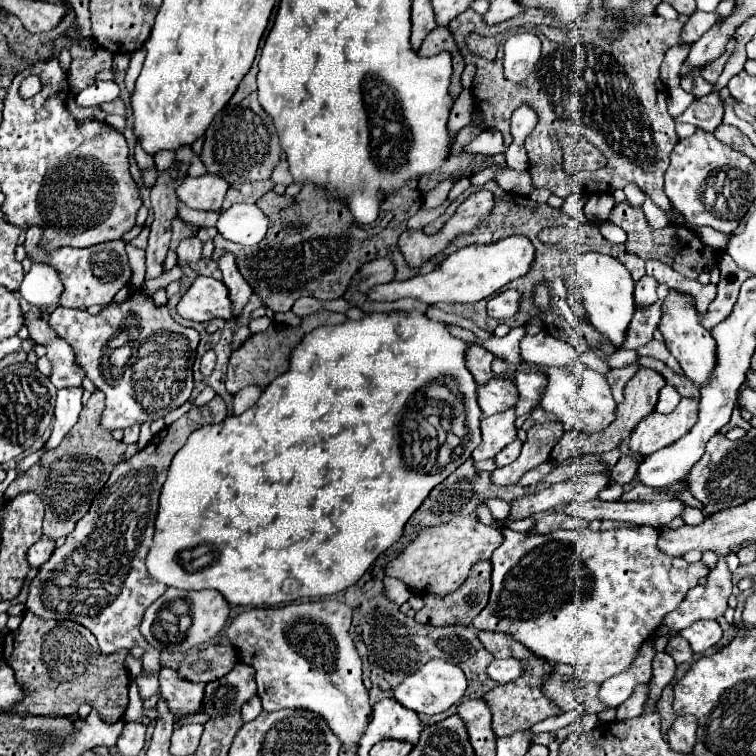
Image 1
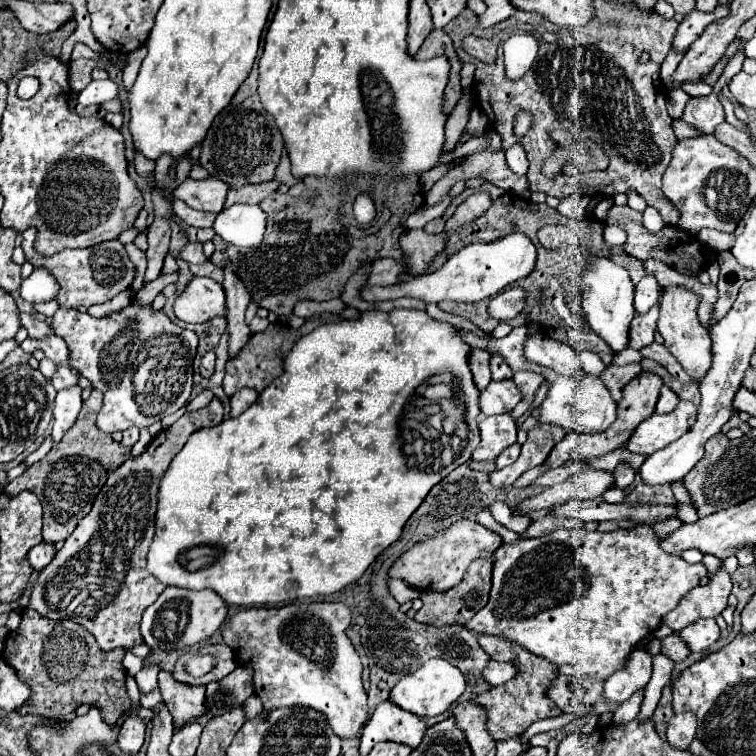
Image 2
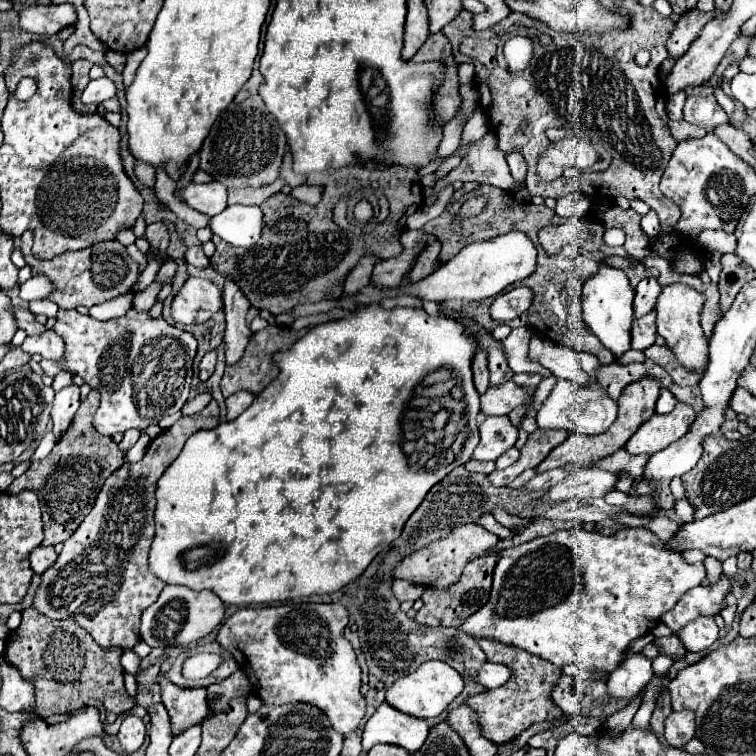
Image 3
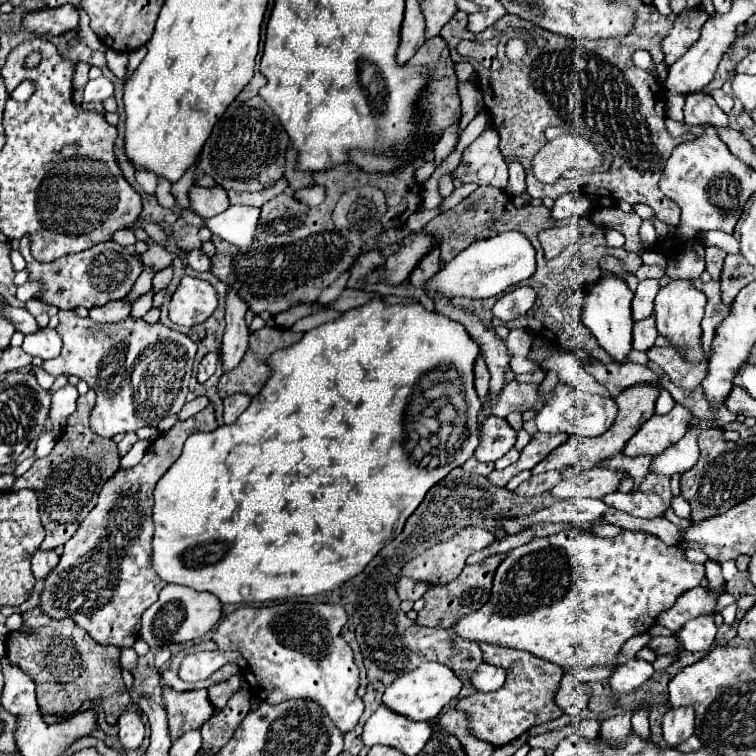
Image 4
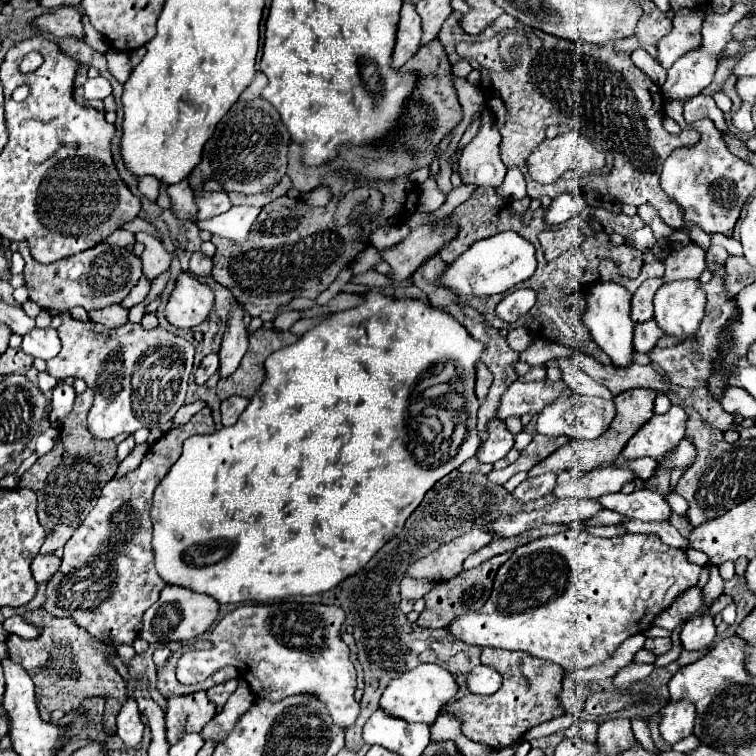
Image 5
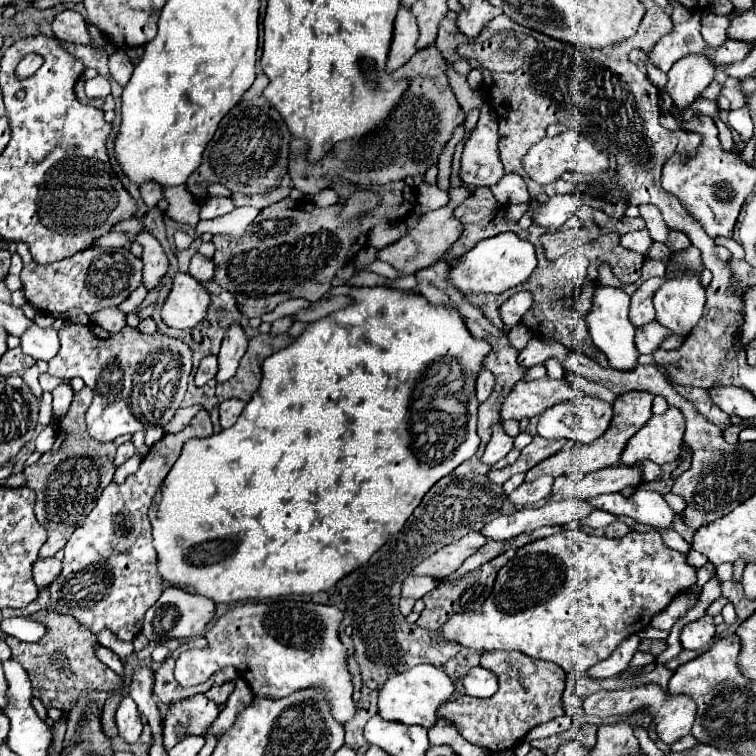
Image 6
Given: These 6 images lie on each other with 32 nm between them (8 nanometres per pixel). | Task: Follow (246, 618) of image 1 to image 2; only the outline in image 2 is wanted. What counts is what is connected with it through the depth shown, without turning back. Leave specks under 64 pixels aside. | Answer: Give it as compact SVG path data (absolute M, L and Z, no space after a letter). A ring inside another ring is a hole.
M302 602L300 606L298 604L286 604L284 608L246 608L246 610L240 610L236 612L224 626L222 626L222 640L226 646L232 648L234 654L248 654L248 664L250 668L254 670L254 688L256 688L256 694L260 696L264 708L280 708L280 706L312 706L314 710L320 710L326 714L332 730L342 738L354 738L358 736L358 732L364 728L364 722L368 720L368 704L366 704L366 692L362 688L362 664L360 664L360 658L352 646L352 642L348 640L346 636L346 628L350 624L350 610L348 606L344 606L342 602Z

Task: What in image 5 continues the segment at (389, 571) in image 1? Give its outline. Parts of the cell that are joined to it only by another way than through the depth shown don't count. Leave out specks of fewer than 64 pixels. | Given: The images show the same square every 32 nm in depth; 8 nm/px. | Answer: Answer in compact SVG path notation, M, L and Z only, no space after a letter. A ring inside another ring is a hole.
M470 530L468 534L456 538L456 542L448 542L434 550L432 554L420 558L408 568L408 576L412 578L430 578L434 582L446 582L460 574L462 562L486 546L492 538L484 534L484 530Z

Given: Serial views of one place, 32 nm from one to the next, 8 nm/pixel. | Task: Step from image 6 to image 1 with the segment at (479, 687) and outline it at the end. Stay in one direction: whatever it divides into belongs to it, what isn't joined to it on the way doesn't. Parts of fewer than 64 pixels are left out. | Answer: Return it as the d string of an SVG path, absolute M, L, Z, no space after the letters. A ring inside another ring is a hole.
M516 658L492 660L486 668L486 674L490 680L494 680L498 684L506 684L512 678L518 678L518 674L524 674L524 668L520 666L520 662L516 662Z

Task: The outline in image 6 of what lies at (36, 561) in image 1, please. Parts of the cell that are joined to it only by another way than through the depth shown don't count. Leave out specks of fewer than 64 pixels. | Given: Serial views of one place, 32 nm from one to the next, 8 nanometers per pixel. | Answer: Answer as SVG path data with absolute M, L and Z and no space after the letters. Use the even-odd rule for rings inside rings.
M38 558L34 564L34 582L38 590L48 588L62 572L62 562L58 558Z

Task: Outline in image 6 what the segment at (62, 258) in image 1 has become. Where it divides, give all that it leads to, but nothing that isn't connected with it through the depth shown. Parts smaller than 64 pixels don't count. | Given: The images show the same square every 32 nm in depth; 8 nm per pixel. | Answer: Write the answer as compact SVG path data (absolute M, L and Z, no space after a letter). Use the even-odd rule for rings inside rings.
M18 242L16 254L22 258L24 268L20 272L26 300L42 312L66 312L74 306L82 308L88 316L104 308L114 308L124 302L130 292L142 284L142 260L130 254L126 248L86 248L70 258L52 264L36 264L30 258L30 250L24 242ZM74 268L74 274L68 274Z

